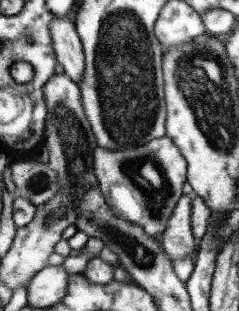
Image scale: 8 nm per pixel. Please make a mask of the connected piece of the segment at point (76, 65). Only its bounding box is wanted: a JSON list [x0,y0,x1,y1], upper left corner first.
[49,17,84,84]

